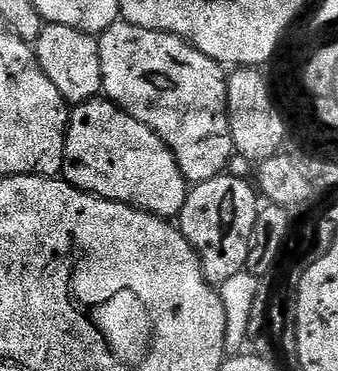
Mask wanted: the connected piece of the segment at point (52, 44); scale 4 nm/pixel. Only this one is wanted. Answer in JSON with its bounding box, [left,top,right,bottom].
[32,23,103,104]

